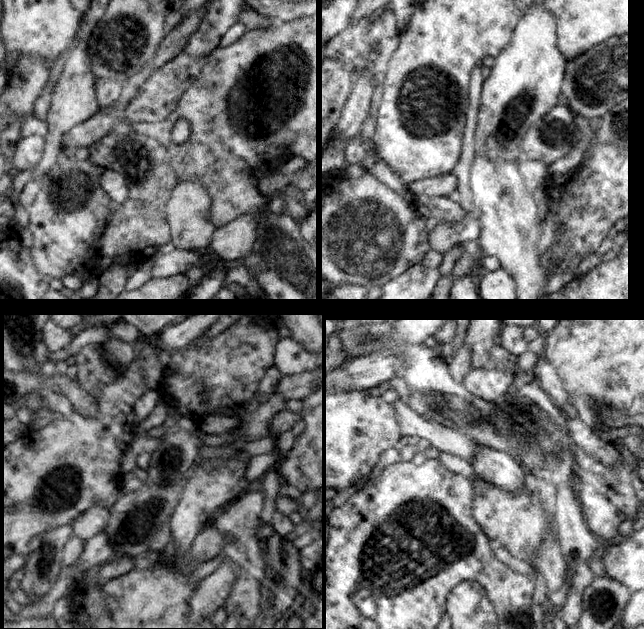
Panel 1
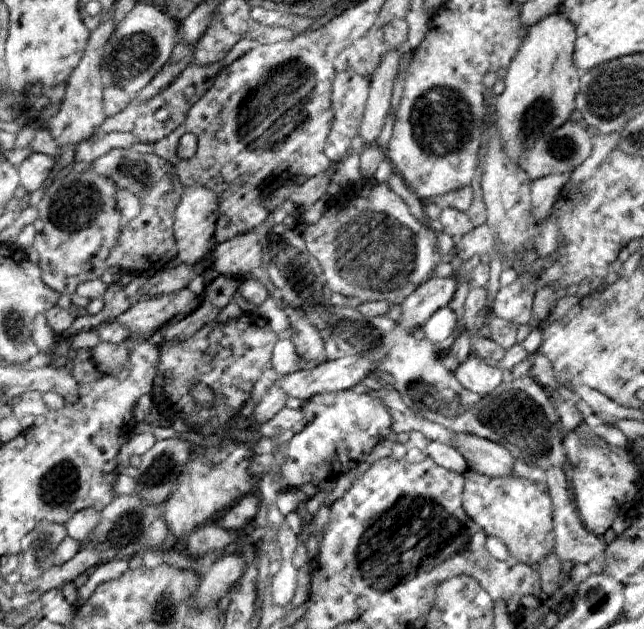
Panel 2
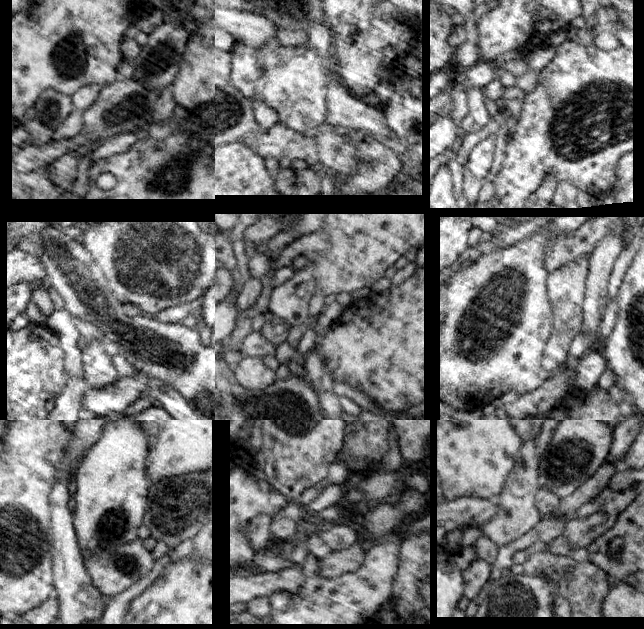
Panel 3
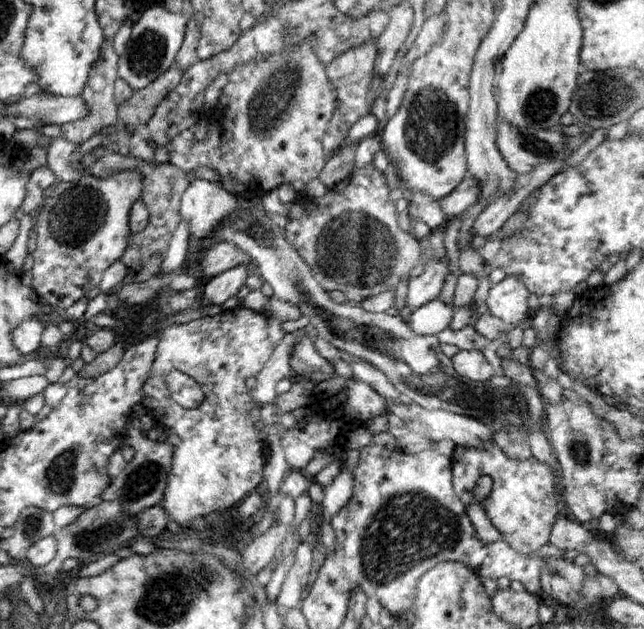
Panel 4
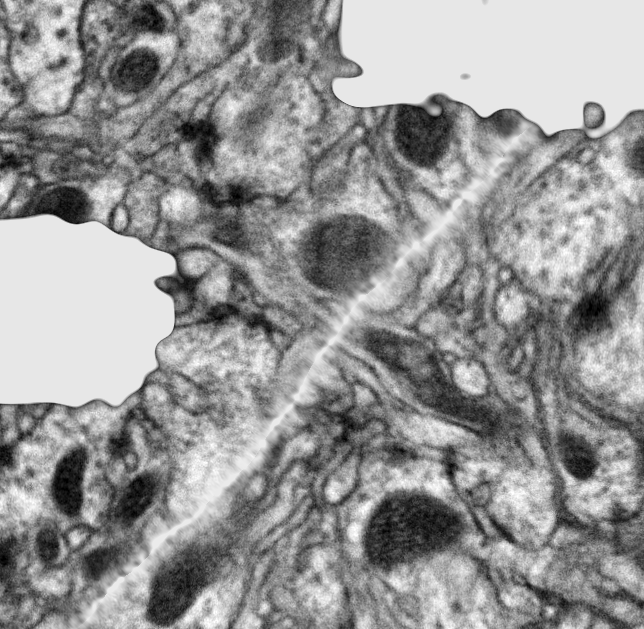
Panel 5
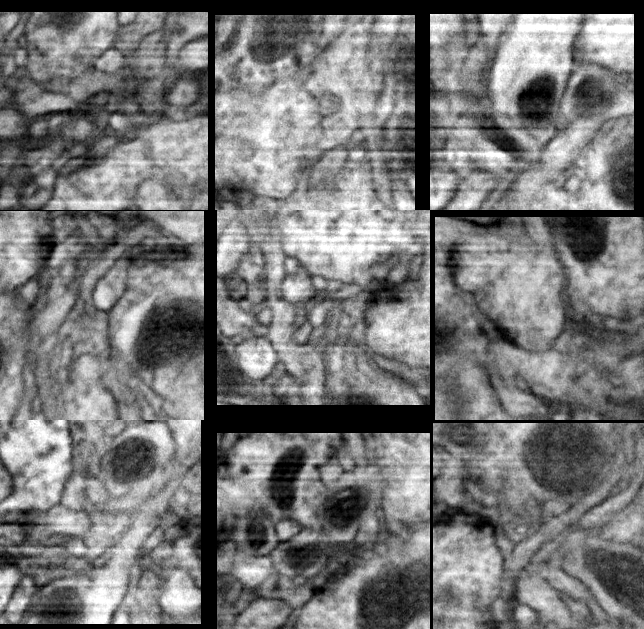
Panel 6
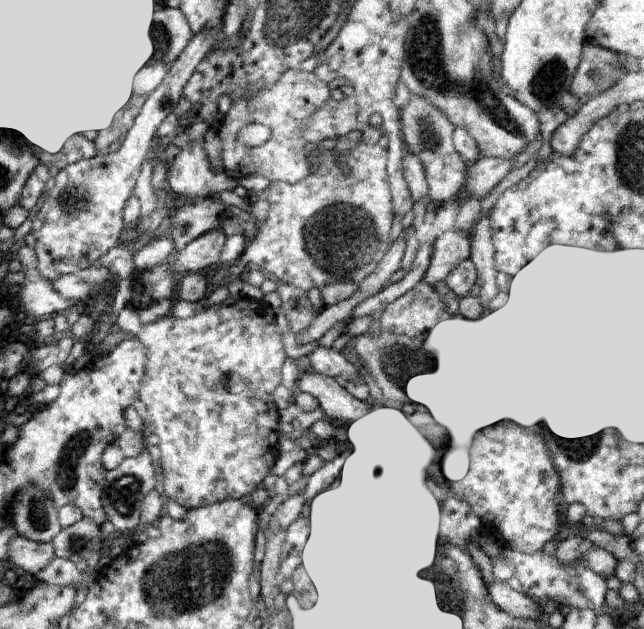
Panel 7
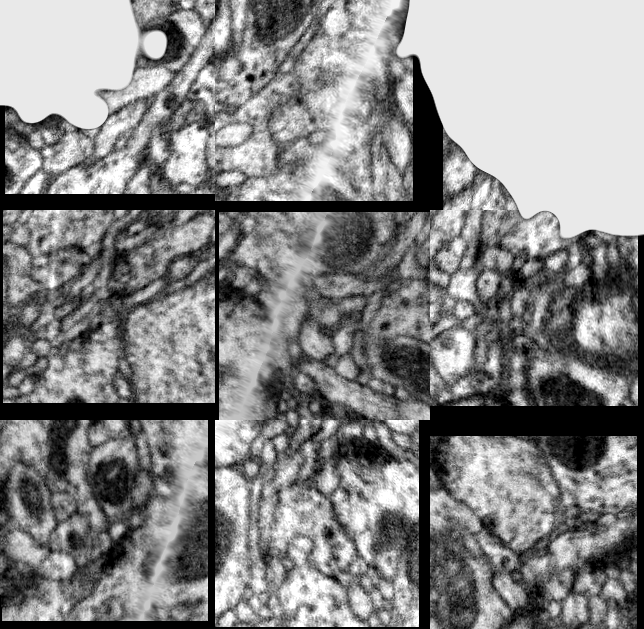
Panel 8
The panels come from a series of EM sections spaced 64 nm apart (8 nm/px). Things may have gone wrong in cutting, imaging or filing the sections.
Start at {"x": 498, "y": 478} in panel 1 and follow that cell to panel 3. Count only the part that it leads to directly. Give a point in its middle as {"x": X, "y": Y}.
{"x": 247, "y": 28}

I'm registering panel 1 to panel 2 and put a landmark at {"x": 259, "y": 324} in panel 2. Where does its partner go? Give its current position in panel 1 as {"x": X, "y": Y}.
{"x": 262, "y": 322}

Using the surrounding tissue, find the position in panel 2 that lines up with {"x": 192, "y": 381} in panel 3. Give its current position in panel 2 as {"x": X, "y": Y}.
{"x": 399, "y": 371}

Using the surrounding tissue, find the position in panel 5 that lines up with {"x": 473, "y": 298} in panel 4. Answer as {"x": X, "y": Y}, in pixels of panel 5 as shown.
{"x": 479, "y": 301}

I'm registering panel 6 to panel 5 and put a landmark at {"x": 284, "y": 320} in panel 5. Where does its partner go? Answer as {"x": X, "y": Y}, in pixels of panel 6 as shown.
{"x": 510, "y": 523}

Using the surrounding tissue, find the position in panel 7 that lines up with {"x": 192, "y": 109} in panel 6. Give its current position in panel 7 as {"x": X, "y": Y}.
{"x": 199, "y": 307}

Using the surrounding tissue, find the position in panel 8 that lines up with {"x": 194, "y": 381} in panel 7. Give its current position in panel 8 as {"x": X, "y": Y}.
{"x": 186, "y": 355}

